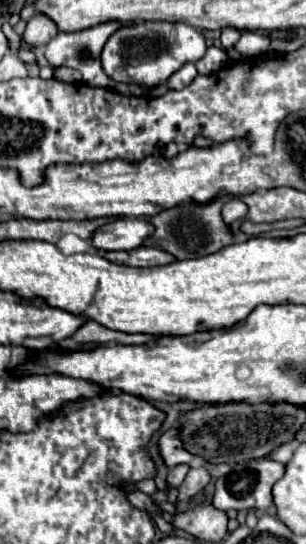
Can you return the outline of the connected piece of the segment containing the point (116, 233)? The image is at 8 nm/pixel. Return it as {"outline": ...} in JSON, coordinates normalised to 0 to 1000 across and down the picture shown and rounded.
{"outline":[[[402,399],[337,414],[324,425],[310,425],[297,443],[324,461],[422,461],[461,454],[500,425],[507,417],[487,403]]]}

